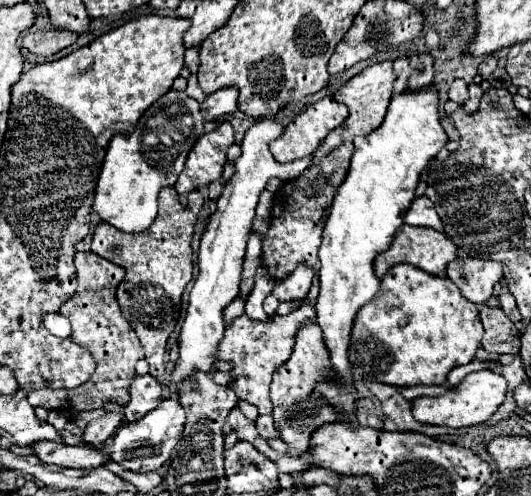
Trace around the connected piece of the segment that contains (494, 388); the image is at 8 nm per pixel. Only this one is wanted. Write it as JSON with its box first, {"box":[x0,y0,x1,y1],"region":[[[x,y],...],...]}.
{"box":[413,369,507,427],"region":[[[483,369],[483,371],[473,371],[469,373],[453,391],[447,391],[441,397],[417,397],[413,401],[413,417],[419,423],[429,423],[429,425],[445,425],[445,427],[469,427],[469,425],[479,425],[487,421],[497,407],[503,403],[507,391],[505,377]]]}

